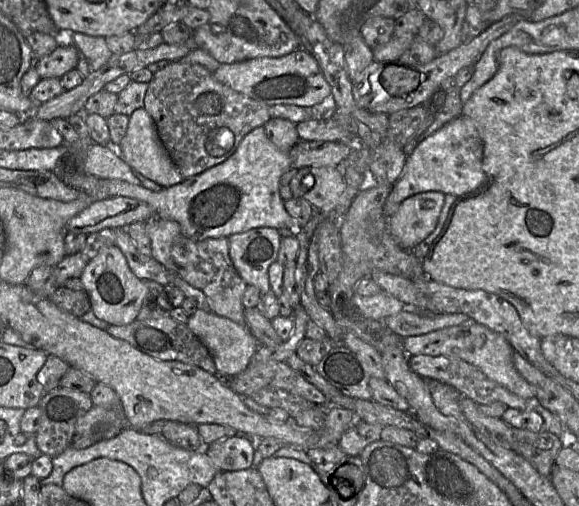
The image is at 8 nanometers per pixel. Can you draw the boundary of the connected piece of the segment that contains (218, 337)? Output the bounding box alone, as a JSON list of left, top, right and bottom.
[186,309,259,377]

